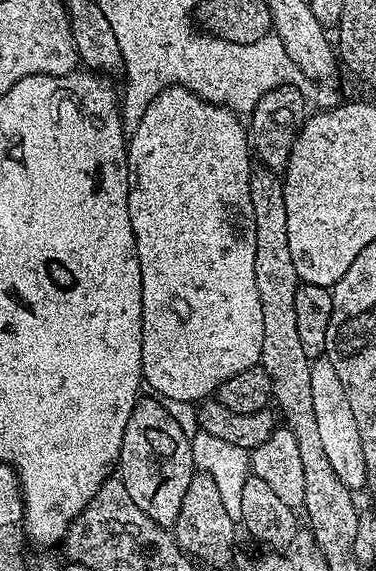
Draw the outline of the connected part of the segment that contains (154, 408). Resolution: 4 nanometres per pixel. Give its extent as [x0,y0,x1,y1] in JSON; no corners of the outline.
[118,397,196,528]

